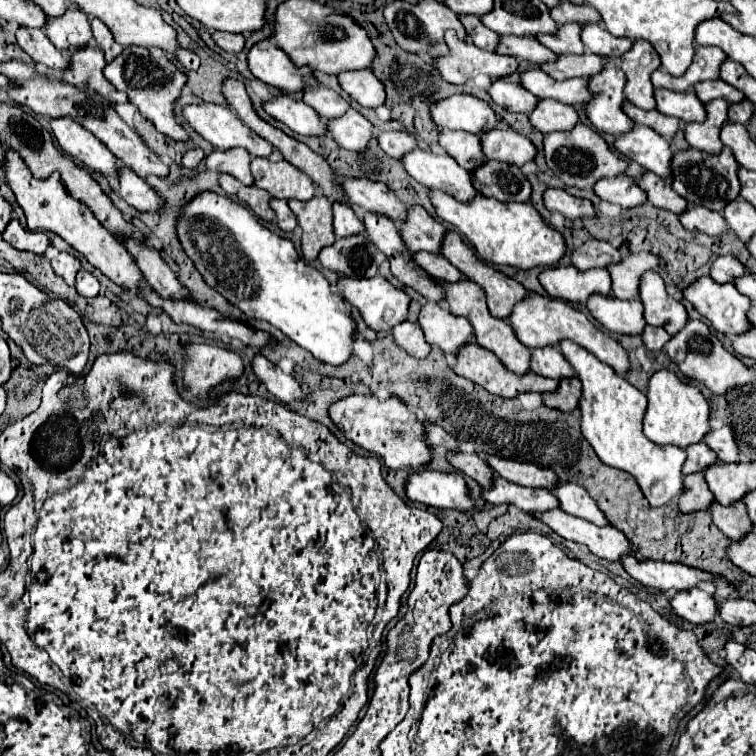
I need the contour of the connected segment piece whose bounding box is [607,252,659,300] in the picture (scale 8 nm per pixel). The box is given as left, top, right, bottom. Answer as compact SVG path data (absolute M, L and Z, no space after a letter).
M639 252L639 254L627 254L621 262L609 264L607 270L611 274L611 292L615 298L631 300L637 298L639 288L639 276L647 270L657 268L657 258L651 252Z

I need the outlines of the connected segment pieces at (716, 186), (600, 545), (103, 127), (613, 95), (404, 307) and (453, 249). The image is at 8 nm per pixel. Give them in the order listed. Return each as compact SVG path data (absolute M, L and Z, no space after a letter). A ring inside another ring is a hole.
M723 146L719 154L707 154L701 150L677 150L671 158L671 176L673 176L673 190L683 196L689 204L705 206L711 210L723 210L731 200L739 198L739 178L737 178L739 164L733 152Z
M559 508L547 512L535 512L533 516L543 524L547 524L555 534L563 536L565 540L585 544L599 558L619 562L625 554L633 554L631 544L627 544L627 538L623 538L623 534L617 528L591 524L583 518L565 514Z
M107 108L107 120L79 120L87 130L91 130L127 168L131 168L141 178L169 174L169 166L139 138L139 134L129 128L113 108Z
M605 58L599 74L587 78L591 100L585 104L585 114L599 132L621 136L631 130L633 122L623 114L623 84L625 72L619 66L619 58Z
M375 276L375 278L341 278L339 284L339 294L351 304L355 306L363 320L369 324L371 330L375 332L389 332L393 326L401 324L407 320L407 314L409 314L409 304L411 304L411 298L405 294L405 290L399 290L395 288L389 280L385 280L383 276Z
M447 232L447 240L443 240L443 256L451 264L455 264L455 268L459 268L469 280L477 282L487 292L487 304L489 304L489 310L491 310L491 314L495 318L509 318L511 312L513 312L513 306L519 300L525 300L527 298L527 290L519 282L515 282L513 278L507 278L499 270L495 270L491 264L479 260L477 254L463 242L463 238L457 232Z

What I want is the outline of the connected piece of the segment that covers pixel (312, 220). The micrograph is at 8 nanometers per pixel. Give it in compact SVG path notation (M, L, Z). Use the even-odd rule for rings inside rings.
M315 196L315 200L299 202L289 200L289 208L299 220L299 226L303 228L303 256L305 260L315 260L321 252L321 248L331 246L335 242L333 232L333 210L331 202L325 196Z

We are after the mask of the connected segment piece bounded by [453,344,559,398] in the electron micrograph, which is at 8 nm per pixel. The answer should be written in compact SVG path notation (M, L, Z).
M467 344L467 348L463 348L463 352L459 352L457 356L457 366L453 368L457 374L461 374L463 378L479 384L481 388L485 388L487 392L491 394L497 394L497 396L503 396L503 398L515 398L519 394L525 394L525 392L555 392L559 388L559 382L557 380L551 380L551 378L541 378L537 374L527 374L527 376L515 376L511 370L505 368L505 364L489 350L481 348L479 344Z

